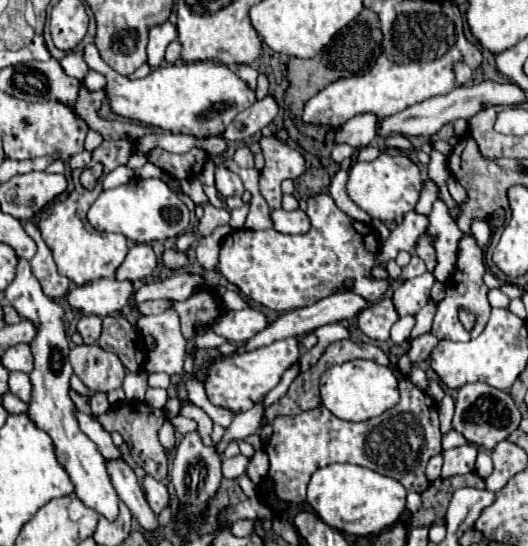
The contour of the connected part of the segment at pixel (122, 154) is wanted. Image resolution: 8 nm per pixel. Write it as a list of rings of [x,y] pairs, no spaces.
[[[110,140],[102,142],[94,152],[92,158],[104,166],[104,174],[114,170],[116,166],[122,166],[128,162],[132,154],[132,142],[128,140]]]

